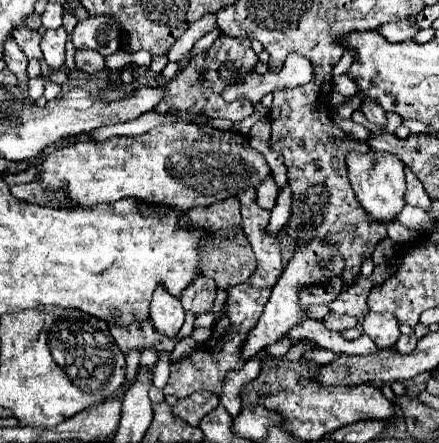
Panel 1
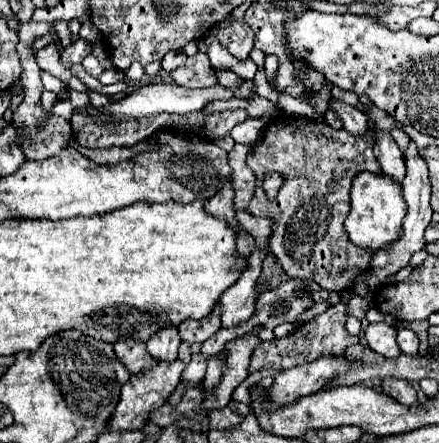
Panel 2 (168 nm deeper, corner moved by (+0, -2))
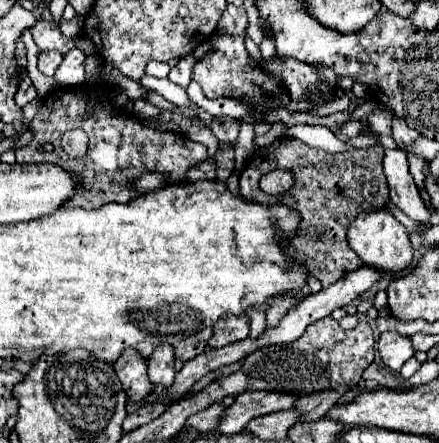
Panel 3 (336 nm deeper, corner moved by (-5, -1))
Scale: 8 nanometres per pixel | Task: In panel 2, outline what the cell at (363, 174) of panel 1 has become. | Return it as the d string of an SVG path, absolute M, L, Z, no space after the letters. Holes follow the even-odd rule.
M357 173L353 177L351 187L351 213L345 221L345 231L349 233L349 239L359 245L373 251L383 249L385 245L393 243L399 237L401 221L407 215L407 203L403 199L403 187L395 179L383 175L383 173Z

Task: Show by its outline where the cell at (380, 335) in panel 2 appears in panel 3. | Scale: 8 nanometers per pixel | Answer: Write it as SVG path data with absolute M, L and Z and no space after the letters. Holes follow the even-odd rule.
M384 332L378 340L378 352L382 362L394 372L400 372L404 362L414 356L410 338L400 336L398 332Z

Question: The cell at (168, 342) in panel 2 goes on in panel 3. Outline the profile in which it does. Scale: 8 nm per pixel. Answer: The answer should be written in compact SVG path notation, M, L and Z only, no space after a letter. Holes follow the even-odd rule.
M160 346L152 358L148 358L148 378L154 386L162 384L164 388L170 388L174 382L174 348L172 346Z

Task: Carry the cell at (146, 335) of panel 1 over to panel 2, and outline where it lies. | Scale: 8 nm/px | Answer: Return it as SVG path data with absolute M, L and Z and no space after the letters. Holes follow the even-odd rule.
M127 339L127 341L117 341L113 347L115 347L115 353L119 355L119 359L129 367L131 373L151 369L155 363L159 363L153 355L147 353L145 341Z

